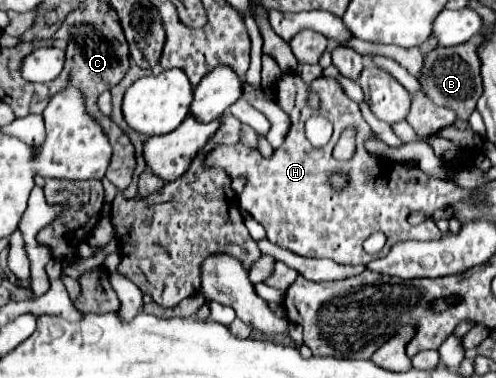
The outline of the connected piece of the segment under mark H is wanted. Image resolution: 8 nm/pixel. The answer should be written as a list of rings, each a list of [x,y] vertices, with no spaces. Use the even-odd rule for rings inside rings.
[[[290,72],[280,78],[274,92],[278,106],[290,116],[292,126],[284,144],[272,154],[272,158],[266,160],[258,150],[250,150],[244,144],[220,146],[206,158],[206,164],[210,168],[220,166],[228,172],[230,178],[248,178],[238,206],[252,214],[266,228],[266,238],[272,244],[278,244],[304,258],[330,258],[336,264],[350,266],[368,264],[376,258],[384,258],[396,242],[440,238],[442,232],[432,220],[420,226],[410,226],[408,216],[412,212],[420,210],[426,216],[432,216],[438,208],[452,206],[454,202],[472,196],[472,190],[464,190],[446,180],[434,180],[432,176],[424,174],[416,164],[370,158],[370,154],[364,150],[364,140],[372,136],[372,130],[364,122],[358,104],[344,94],[336,78],[318,78],[312,82],[312,86],[308,86],[302,82],[300,76]],[[310,90],[318,92],[322,100],[322,106],[318,110],[312,110],[306,104],[306,96]],[[314,114],[326,116],[334,126],[332,140],[322,148],[312,146],[304,136],[304,122]],[[348,126],[360,128],[360,144],[356,144],[354,158],[340,162],[334,160],[332,150],[340,134]],[[332,170],[344,170],[350,178],[350,186],[340,194],[328,190],[328,172]],[[374,232],[384,232],[388,242],[378,254],[366,254],[362,242]]]

